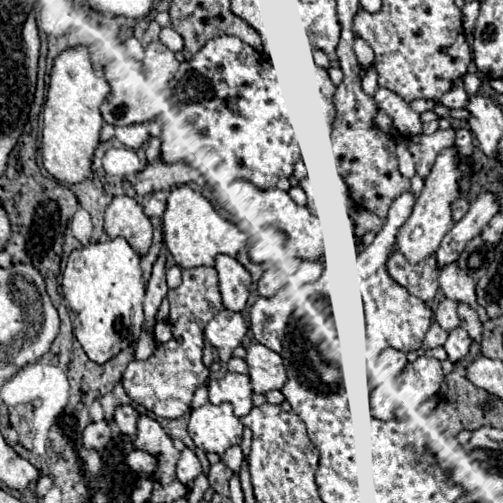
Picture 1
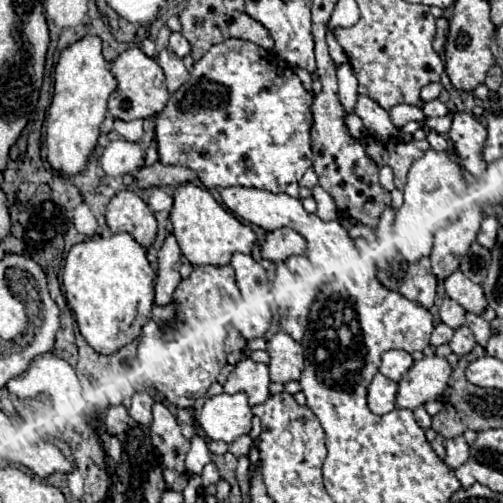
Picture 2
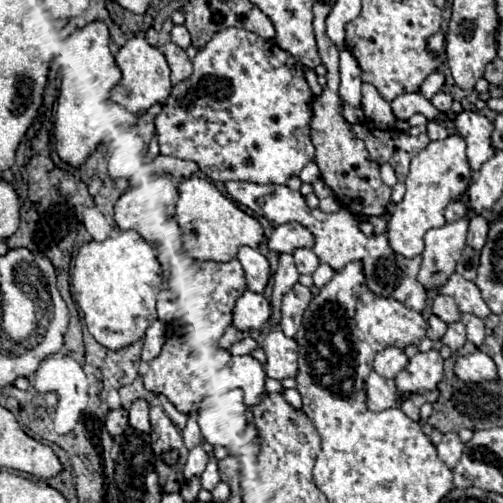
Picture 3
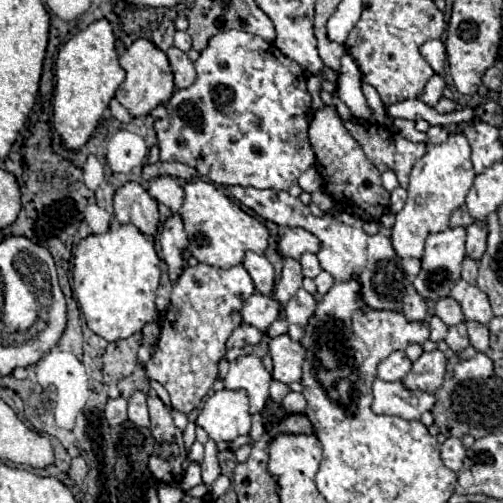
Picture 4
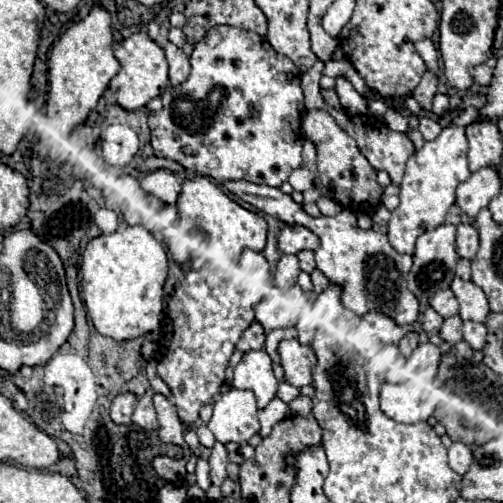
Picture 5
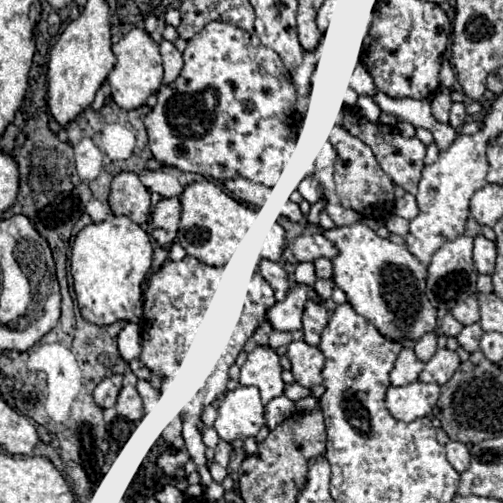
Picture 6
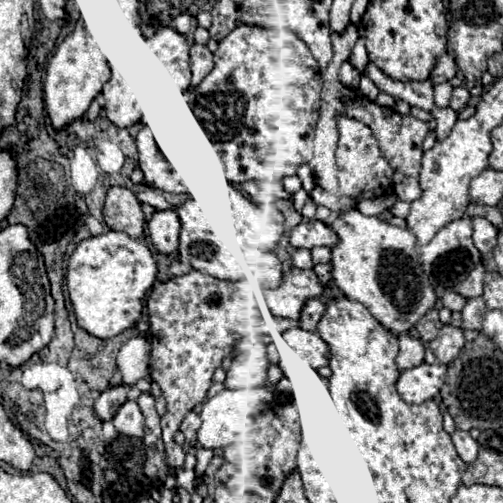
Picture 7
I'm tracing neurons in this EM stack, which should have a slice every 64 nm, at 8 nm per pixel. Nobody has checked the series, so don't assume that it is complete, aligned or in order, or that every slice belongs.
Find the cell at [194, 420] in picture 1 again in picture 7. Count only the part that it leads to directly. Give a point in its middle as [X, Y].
[224, 418]

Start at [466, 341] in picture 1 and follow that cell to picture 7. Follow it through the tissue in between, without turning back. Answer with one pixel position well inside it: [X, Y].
[474, 311]

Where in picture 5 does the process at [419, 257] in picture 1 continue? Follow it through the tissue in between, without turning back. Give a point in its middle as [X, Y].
[428, 191]

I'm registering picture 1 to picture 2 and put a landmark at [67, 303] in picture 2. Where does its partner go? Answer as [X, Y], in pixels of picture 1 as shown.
[68, 305]

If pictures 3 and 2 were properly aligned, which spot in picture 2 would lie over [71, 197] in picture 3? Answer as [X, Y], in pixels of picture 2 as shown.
[64, 195]

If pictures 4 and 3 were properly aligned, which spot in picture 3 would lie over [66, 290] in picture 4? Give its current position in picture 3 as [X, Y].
[68, 295]

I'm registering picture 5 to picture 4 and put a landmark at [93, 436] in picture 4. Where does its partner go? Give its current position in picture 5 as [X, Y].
[99, 440]

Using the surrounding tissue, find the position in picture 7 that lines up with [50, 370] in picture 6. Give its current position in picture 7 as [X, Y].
[45, 390]

